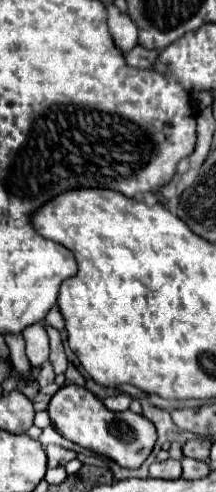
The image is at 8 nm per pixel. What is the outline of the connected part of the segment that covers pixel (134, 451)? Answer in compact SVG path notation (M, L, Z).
M63 385L53 397L47 407L53 427L69 441L91 449L99 455L105 455L119 463L121 467L139 467L151 453L155 445L155 427L143 415L133 411L113 413L109 411L101 399L97 399L91 391L79 385Z

